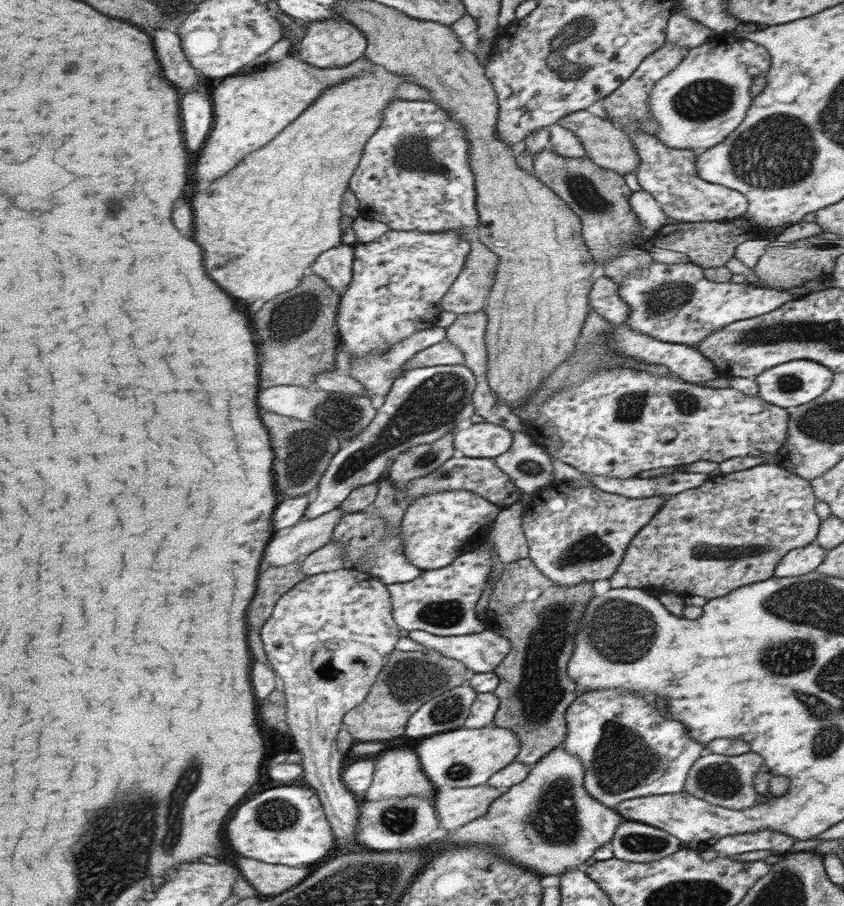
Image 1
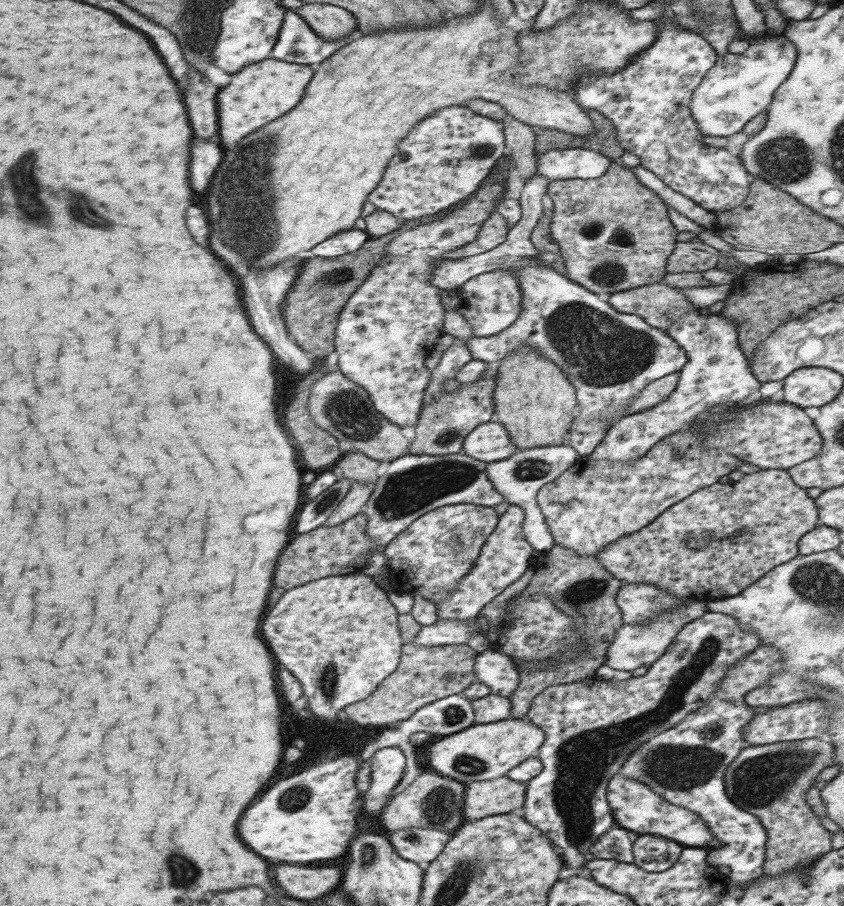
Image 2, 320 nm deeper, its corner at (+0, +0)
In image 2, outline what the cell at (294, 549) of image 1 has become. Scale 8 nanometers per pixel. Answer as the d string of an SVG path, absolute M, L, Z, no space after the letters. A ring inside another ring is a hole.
M353 482L352 486L352 490L340 501L335 512L328 518L328 522L324 524L325 526L332 527L341 524L364 512L364 507L374 493L376 484L367 484L365 486L365 484Z

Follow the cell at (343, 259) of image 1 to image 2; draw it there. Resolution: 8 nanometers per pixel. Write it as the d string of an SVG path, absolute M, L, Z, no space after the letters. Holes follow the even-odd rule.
M351 229L325 239L320 245L314 246L310 251L315 257L335 258L344 254L353 254L359 250L369 239L370 234L365 230Z

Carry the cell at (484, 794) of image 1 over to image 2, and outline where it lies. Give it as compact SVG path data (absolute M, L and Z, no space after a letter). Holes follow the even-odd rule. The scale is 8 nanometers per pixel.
M505 777L475 781L465 790L464 814L470 821L510 813L519 808L526 798L526 783Z

